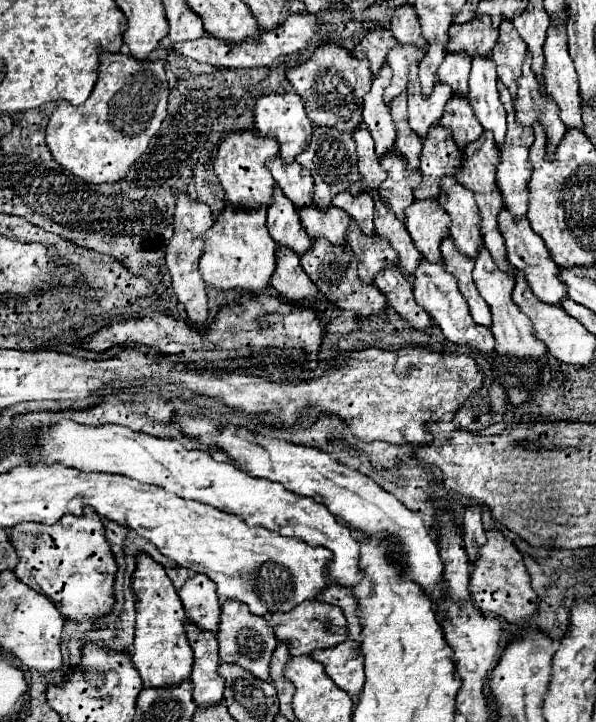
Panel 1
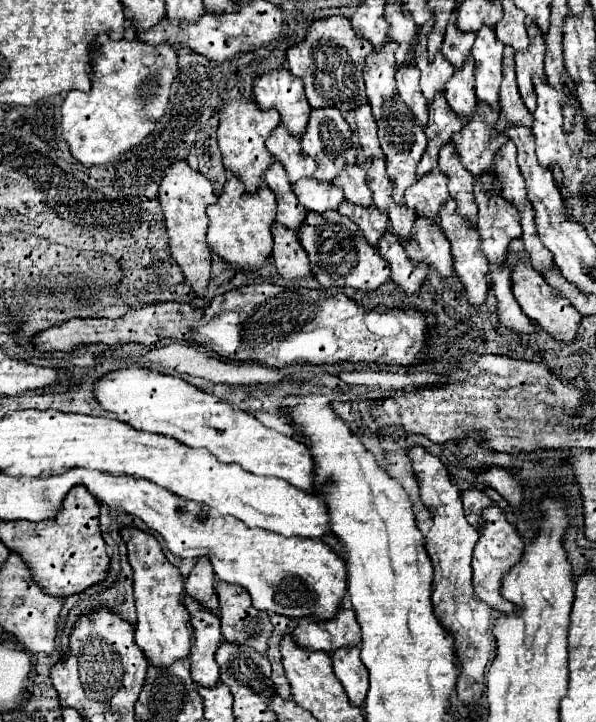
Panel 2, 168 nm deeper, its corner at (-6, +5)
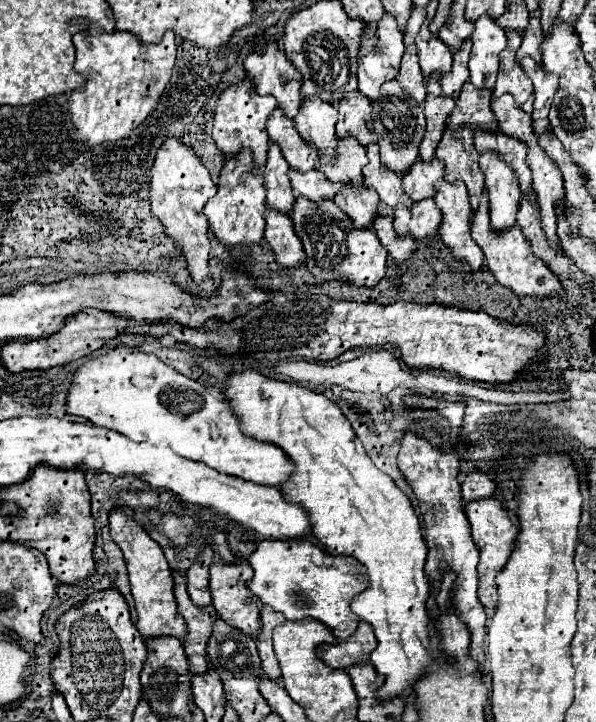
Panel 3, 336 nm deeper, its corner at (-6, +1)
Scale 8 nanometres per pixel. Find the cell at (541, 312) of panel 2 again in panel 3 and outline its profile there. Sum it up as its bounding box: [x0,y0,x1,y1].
[471,190,559,296]

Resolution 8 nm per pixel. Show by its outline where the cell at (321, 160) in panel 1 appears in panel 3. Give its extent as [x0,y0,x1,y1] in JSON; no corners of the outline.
[293,96,337,162]

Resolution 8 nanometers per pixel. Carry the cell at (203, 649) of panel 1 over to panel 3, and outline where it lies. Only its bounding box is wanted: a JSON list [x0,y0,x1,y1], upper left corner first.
[173,574,217,674]

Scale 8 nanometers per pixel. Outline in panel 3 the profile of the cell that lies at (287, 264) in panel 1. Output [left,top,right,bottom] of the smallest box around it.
[265,206,305,268]

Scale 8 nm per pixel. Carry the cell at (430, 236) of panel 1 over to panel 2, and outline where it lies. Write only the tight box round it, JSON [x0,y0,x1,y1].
[405,168,449,220]

